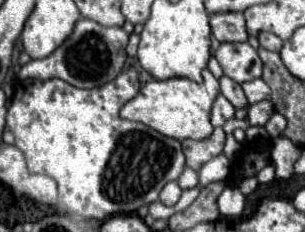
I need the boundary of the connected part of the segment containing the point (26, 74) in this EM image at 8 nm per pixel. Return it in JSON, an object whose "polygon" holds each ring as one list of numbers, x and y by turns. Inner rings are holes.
{"polygon":[[81,17,75,23,73,33,65,39,63,45,59,45,49,57,35,59,35,61,29,61,27,65,23,65,16,79,22,81,57,77,79,89,81,87,99,87,99,85,111,83,123,71,123,65,127,61,127,51,125,51,127,43,129,43,129,35,121,27,101,27,99,23]]}

